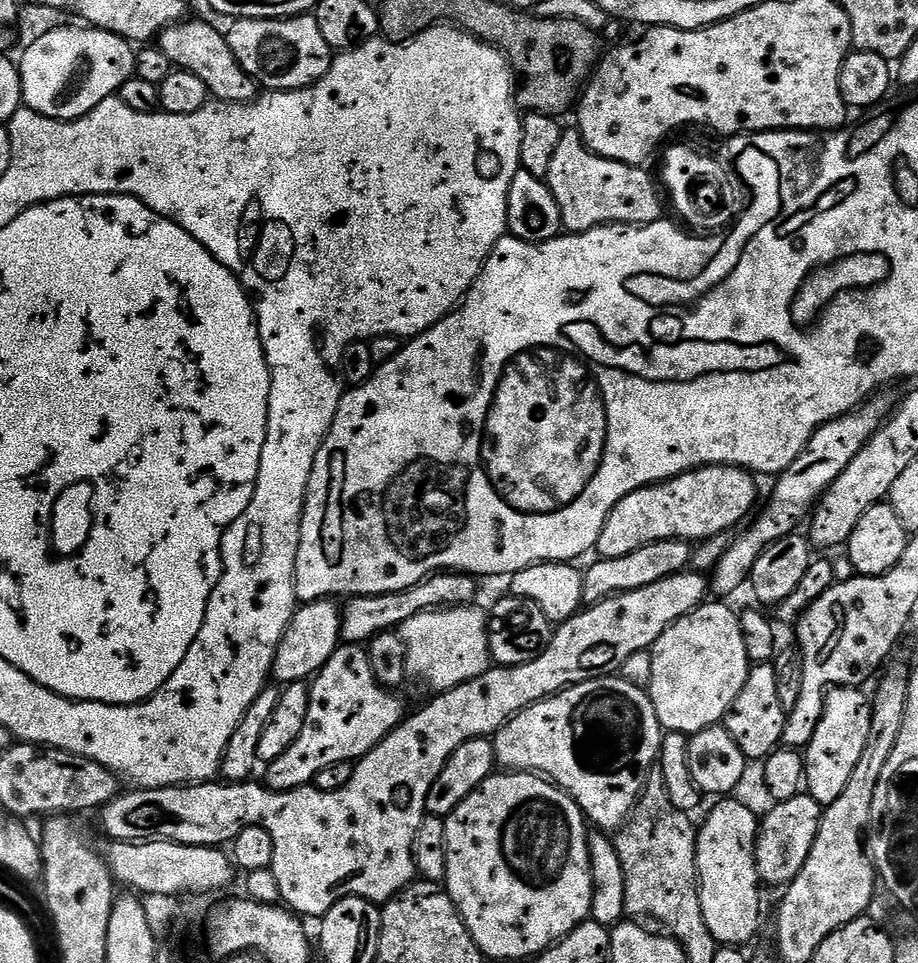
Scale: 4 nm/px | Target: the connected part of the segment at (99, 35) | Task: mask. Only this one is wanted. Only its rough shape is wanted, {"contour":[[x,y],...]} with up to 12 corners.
{"contour":[[91,26],[52,28],[18,60],[23,103],[76,120],[136,75]]}

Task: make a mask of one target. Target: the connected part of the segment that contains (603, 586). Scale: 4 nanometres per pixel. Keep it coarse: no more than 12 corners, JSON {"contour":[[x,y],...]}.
{"contour":[[659,540],[597,559],[584,604],[642,590],[688,568],[693,545]]}

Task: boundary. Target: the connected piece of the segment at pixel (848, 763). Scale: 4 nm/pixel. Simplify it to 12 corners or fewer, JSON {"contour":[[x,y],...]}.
{"contour":[[833,686],[803,749],[815,800],[838,798],[870,738],[872,696]]}

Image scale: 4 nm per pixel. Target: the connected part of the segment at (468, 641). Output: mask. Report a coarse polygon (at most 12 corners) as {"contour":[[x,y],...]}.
{"contour":[[477,606],[414,614],[398,631],[433,693],[490,667]]}

